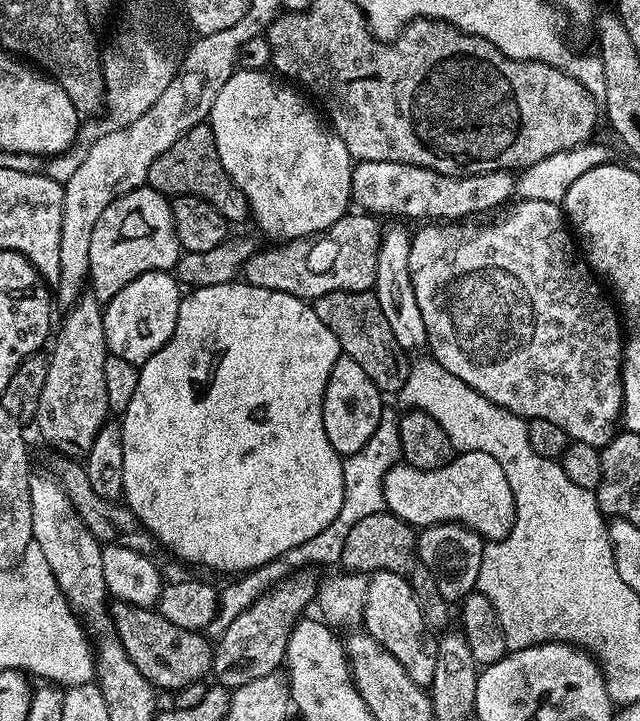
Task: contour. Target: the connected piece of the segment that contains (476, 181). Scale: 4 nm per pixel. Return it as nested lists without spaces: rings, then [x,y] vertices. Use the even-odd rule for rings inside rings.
[[[369,160],[357,163],[352,170],[352,200],[360,203],[357,205],[365,213],[381,217],[392,215],[392,218],[413,216],[420,220],[416,222],[460,222],[471,212],[486,212],[499,204],[507,205],[515,191],[516,176],[511,171],[487,172],[477,176],[443,176],[413,164]]]

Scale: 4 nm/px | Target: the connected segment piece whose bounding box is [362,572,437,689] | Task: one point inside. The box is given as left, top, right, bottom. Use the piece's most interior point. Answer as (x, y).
(391, 616)

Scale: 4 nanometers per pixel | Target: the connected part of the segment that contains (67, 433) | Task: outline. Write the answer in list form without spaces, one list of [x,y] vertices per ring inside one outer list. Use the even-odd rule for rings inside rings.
[[[85,294],[79,296],[63,315],[64,321],[61,324],[59,321],[50,344],[52,352],[48,356],[46,386],[42,386],[42,398],[38,398],[34,427],[44,435],[48,443],[60,450],[61,457],[83,458],[87,456],[90,446],[94,446],[94,434],[98,434],[110,416],[106,402],[106,358],[110,353],[104,329],[104,310],[101,301],[91,294]]]

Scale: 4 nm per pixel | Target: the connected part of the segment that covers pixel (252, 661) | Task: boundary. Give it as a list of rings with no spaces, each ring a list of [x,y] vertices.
[[[301,570],[277,580],[268,591],[261,594],[253,604],[226,630],[214,644],[212,672],[219,683],[229,690],[246,686],[254,678],[266,678],[281,671],[288,655],[288,639],[296,621],[305,615],[304,607],[315,601],[318,591],[318,576],[312,570]]]

